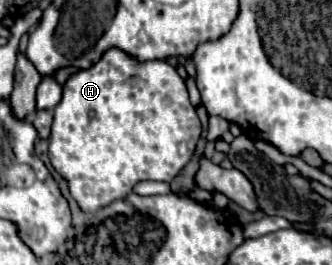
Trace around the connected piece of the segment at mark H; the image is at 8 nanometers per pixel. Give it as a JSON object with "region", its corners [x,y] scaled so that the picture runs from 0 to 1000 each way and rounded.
{"region":[[[337,177],[271,260],[241,260],[241,268],[229,268],[223,283],[211,283],[199,298],[199,313],[187,328],[187,374],[181,374],[181,389],[163,411],[163,464],[157,464],[157,509],[151,509],[151,570],[145,570],[145,585],[151,585],[151,615],[163,623],[163,638],[205,683],[211,728],[229,751],[229,766],[241,774],[241,789],[247,796],[289,796],[295,781],[331,774],[337,758],[367,751],[386,728],[398,728],[398,706],[416,683],[458,675],[458,683],[500,683],[500,691],[512,691],[542,653],[542,638],[578,600],[602,509],[608,509],[608,464],[602,464],[602,449],[590,434],[590,411],[578,404],[578,389],[566,374],[566,343],[560,343],[554,298],[530,275],[530,260],[518,245],[500,238],[500,230],[476,230],[476,223],[470,230],[416,230],[410,215],[373,200],[367,185]]]}

